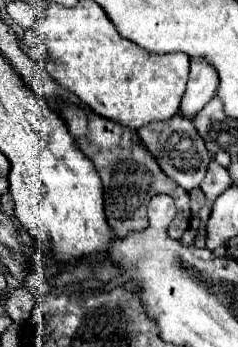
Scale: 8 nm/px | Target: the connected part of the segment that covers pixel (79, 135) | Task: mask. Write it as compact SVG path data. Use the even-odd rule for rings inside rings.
M57 100L61 108L61 116L67 122L67 128L75 142L79 144L79 150L95 164L101 180L103 180L103 190L105 190L105 214L107 222L113 228L113 232L119 238L125 238L133 232L141 232L149 226L147 218L147 202L157 196L157 194L169 194L175 200L177 214L169 226L169 236L171 238L181 238L183 232L189 228L189 192L181 188L179 184L171 182L159 164L155 162L153 154L139 142L139 136L135 130L125 128L113 120L107 120L103 116L97 116L95 112L81 110L65 100Z

